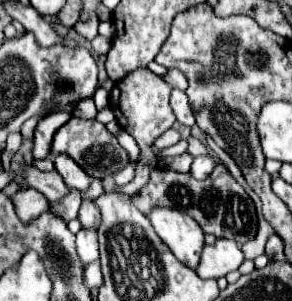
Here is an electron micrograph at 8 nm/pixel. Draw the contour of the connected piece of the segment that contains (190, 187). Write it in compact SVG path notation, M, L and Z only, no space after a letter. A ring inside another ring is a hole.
M217 165L215 171L205 179L199 181L191 173L175 173L175 171L163 171L155 169L151 173L151 181L133 197L133 203L139 211L147 213L155 205L167 205L173 209L179 209L187 215L191 215L205 233L213 233L215 237L233 239L239 245L247 243L257 235L257 213L251 197L245 193L245 189L229 175L229 171L223 165Z

